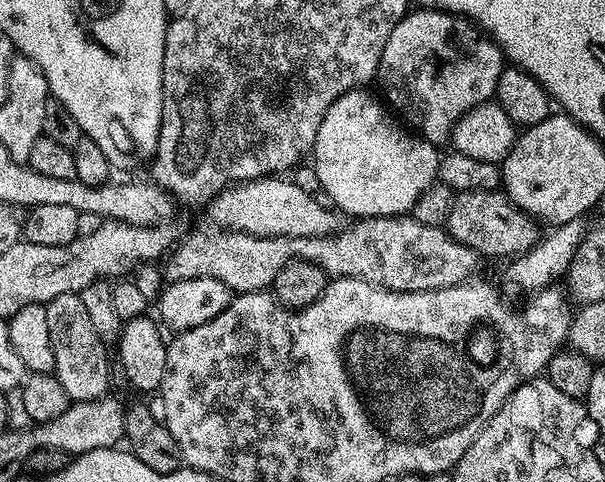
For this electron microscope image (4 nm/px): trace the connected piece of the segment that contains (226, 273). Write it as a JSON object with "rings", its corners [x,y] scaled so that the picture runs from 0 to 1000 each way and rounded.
{"rings":[[[359,471],[354,477],[354,483],[344,483],[339,475],[326,475],[288,512],[286,527],[283,517],[279,544],[269,550],[274,585],[347,575],[372,589],[387,610],[428,608],[450,593],[455,573],[481,539],[527,550],[550,579],[598,571],[593,475],[557,492],[557,500],[544,488],[423,492],[413,483],[393,483],[377,471]]]}

